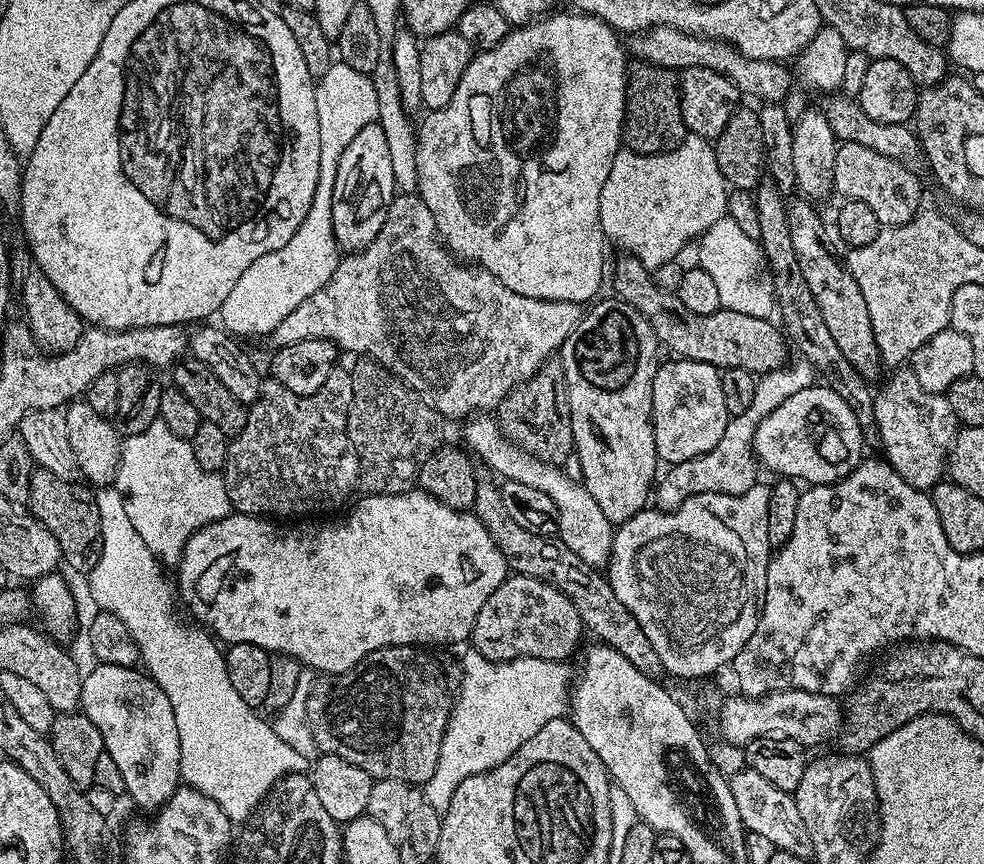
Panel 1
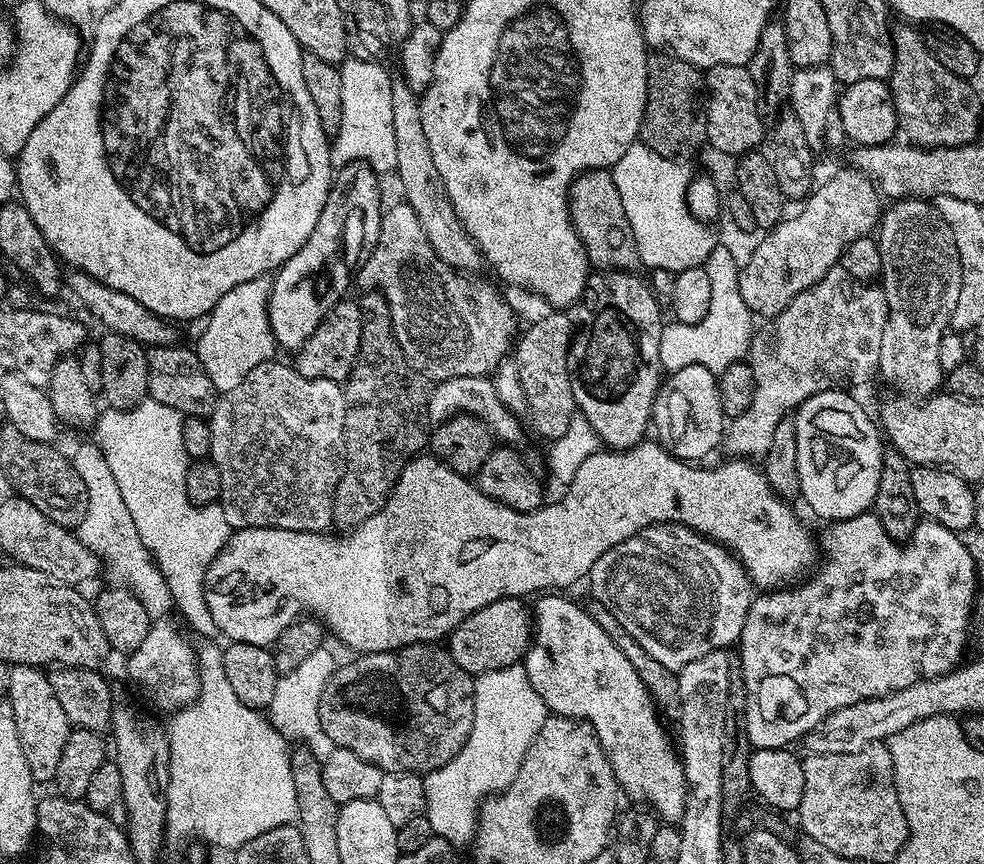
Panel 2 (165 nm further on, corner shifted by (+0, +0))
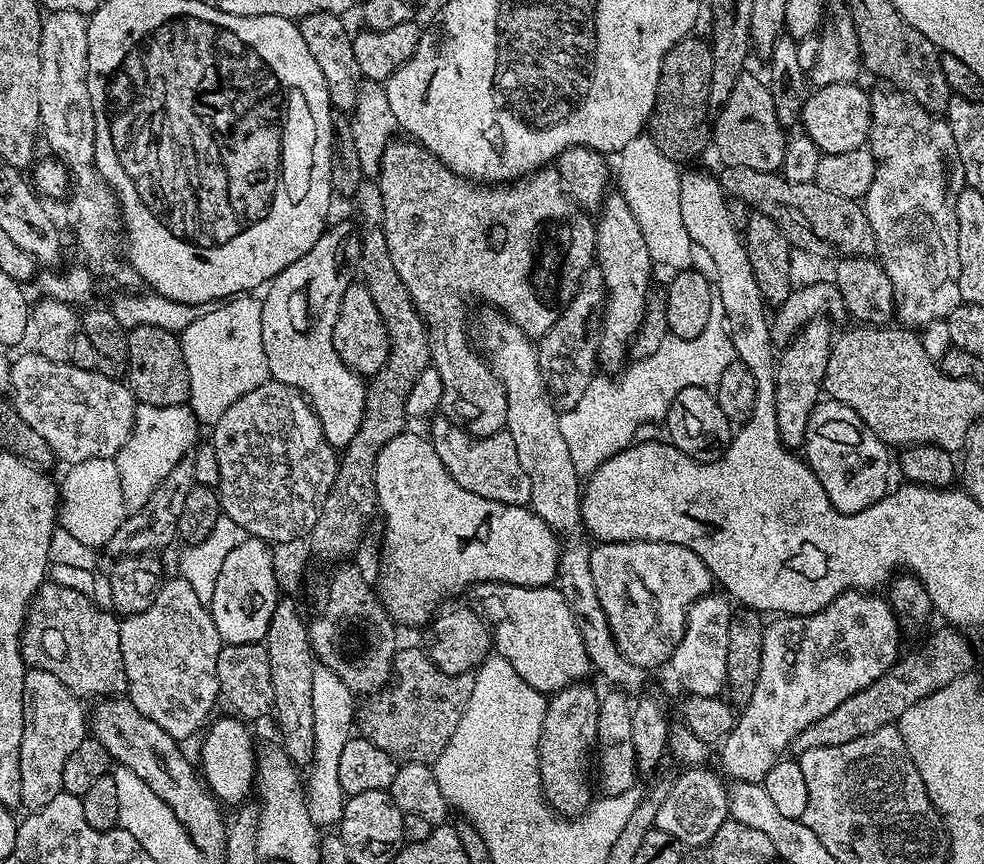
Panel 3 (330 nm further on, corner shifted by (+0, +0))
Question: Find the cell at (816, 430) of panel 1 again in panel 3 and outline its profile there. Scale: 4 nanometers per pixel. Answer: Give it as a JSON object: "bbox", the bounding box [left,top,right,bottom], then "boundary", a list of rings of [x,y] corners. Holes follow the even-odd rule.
{"bbox":[802,398,889,512],"boundary":[[[828,398],[812,411],[802,456],[808,461],[810,470],[814,470],[818,482],[822,482],[826,498],[830,498],[837,510],[861,512],[878,503],[889,491],[887,451],[884,441],[868,429],[866,422],[862,422],[850,406]]]}

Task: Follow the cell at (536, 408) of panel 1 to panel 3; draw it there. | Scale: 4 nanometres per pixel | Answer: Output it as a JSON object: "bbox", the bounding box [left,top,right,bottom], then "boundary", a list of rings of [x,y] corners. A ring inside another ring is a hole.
{"bbox":[536,264,606,409],"boundary":[[[594,264],[583,275],[576,296],[560,311],[560,317],[547,333],[539,337],[536,353],[538,354],[540,373],[552,403],[557,409],[572,408],[582,394],[586,394],[586,386],[597,375],[599,333],[592,326],[594,312],[599,313],[606,300],[605,280],[599,265]]]}

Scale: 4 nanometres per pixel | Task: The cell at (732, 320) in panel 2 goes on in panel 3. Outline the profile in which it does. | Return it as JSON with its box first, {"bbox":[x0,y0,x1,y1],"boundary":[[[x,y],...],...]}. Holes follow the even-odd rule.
{"bbox":[559,295,733,478],"boundary":[[[713,295],[710,322],[706,322],[706,330],[702,330],[698,338],[678,338],[670,334],[662,346],[654,350],[654,354],[629,363],[618,378],[597,375],[590,386],[586,386],[586,394],[582,394],[582,398],[578,398],[572,408],[563,409],[559,413],[562,439],[570,450],[576,473],[581,478],[591,476],[594,470],[598,470],[598,466],[602,466],[602,462],[629,447],[637,439],[636,431],[643,424],[663,421],[674,398],[678,398],[682,390],[715,389],[718,378],[722,378],[722,373],[726,371],[726,366],[730,366],[733,358],[732,339],[724,323],[722,298]]]}

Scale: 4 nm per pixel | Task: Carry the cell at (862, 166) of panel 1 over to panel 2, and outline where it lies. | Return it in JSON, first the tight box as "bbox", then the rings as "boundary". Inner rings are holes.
{"bbox":[739,166,882,320],"boundary":[[[850,166],[845,168],[834,173],[824,184],[819,183],[809,193],[798,214],[781,220],[779,224],[769,229],[747,262],[743,263],[739,274],[739,293],[753,315],[762,316],[761,318],[766,320],[778,315],[798,293],[814,285],[832,266],[839,263],[841,255],[850,242],[869,235],[879,225],[882,198],[876,185],[868,176],[864,176],[856,169]]]}

